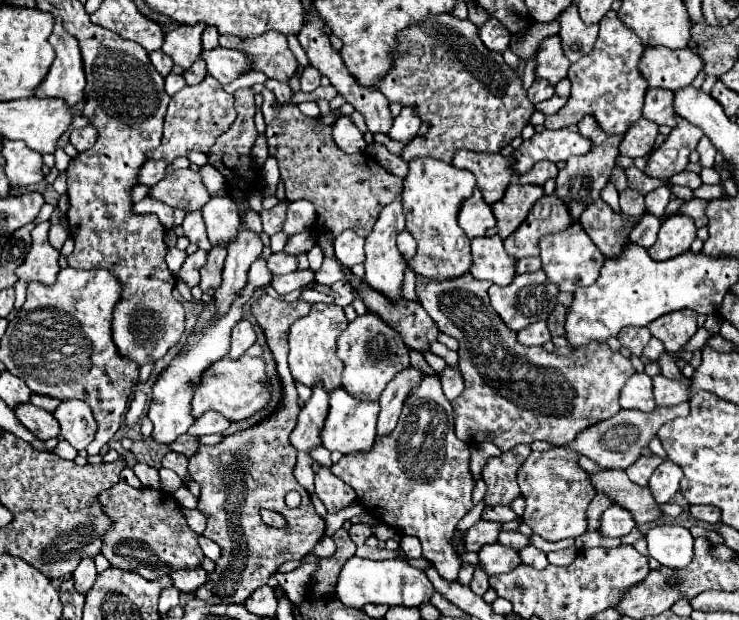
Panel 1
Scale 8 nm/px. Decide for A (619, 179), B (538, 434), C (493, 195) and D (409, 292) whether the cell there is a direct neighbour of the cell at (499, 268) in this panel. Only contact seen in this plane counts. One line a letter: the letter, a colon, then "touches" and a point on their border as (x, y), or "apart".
A: apart
B: touches (480, 279)
C: apart
D: apart

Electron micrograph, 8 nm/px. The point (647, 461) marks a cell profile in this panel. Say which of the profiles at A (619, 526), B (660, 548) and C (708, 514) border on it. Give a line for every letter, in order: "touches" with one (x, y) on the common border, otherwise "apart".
A: apart
B: apart
C: apart

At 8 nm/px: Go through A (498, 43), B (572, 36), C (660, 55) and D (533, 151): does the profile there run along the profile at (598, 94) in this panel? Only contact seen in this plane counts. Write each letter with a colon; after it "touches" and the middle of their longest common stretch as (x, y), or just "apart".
A: apart
B: touches (592, 46)
C: touches (640, 70)
D: touches (556, 129)

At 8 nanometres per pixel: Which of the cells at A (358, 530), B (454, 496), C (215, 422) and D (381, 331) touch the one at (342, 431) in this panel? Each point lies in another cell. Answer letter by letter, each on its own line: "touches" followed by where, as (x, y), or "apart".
A: apart
B: touches (362, 451)
C: apart
D: touches (356, 396)

